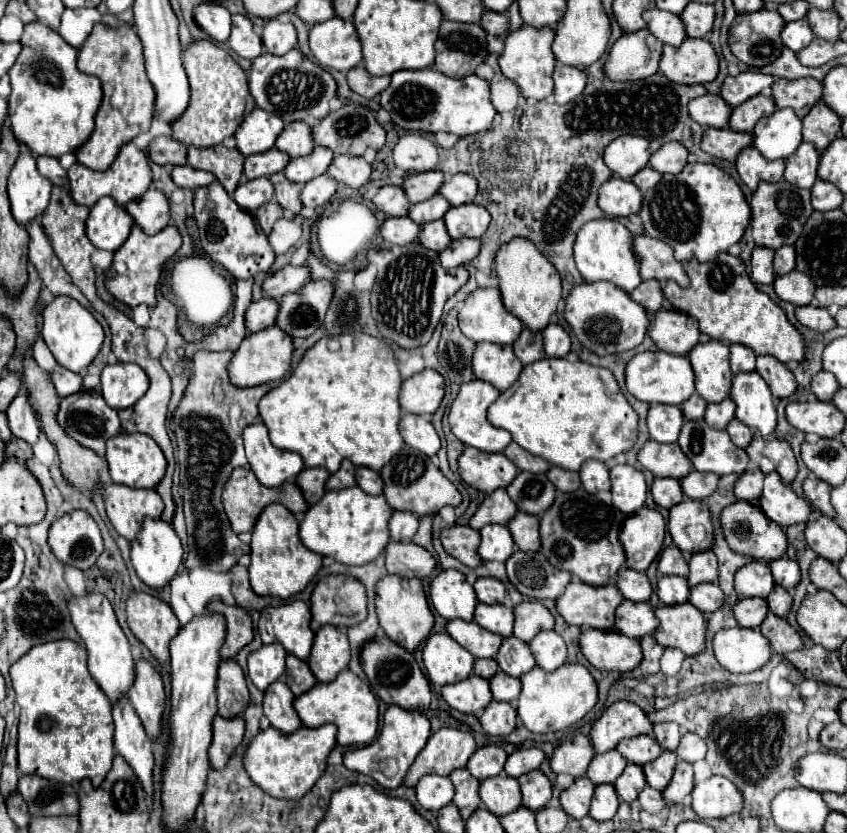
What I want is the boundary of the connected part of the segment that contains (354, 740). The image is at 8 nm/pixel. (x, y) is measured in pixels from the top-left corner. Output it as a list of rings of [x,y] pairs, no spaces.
[[[350,669],[340,671],[332,683],[316,683],[310,691],[296,697],[294,709],[306,727],[334,723],[338,727],[338,745],[366,745],[376,737],[378,731],[378,701],[370,691],[370,685]]]

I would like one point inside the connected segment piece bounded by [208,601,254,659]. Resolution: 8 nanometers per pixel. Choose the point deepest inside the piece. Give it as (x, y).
(238, 625)

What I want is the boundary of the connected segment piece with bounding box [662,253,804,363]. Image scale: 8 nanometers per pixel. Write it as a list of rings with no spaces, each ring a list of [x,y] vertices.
[[[720,253],[714,261],[708,263],[698,263],[696,259],[690,259],[686,263],[686,273],[690,285],[680,287],[678,283],[668,281],[662,289],[664,297],[672,303],[676,311],[694,317],[700,325],[700,331],[706,333],[710,339],[746,345],[756,355],[768,353],[782,363],[804,361],[804,339],[800,331],[790,325],[782,307],[778,307],[766,293],[754,287],[740,257]]]

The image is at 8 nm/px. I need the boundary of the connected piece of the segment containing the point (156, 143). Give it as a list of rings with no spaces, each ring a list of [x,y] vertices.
[[[156,137],[148,147],[148,155],[158,165],[184,165],[186,163],[186,145],[174,137]]]

